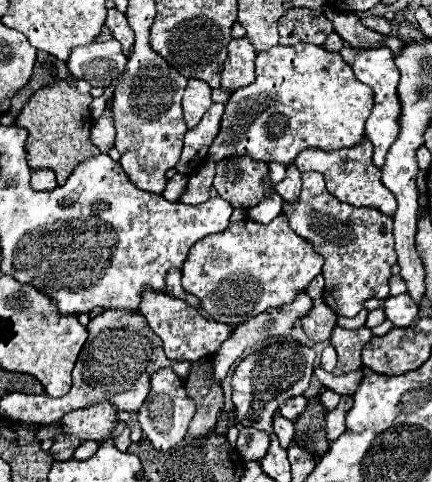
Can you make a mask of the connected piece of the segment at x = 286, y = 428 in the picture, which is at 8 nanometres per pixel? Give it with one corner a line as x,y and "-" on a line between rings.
276,415
272,427
274,427
274,433
278,435
278,441
280,441
282,449
288,449
288,447
292,445
292,441
294,441
294,435
296,435
294,423
288,421
288,419
282,417
282,415

